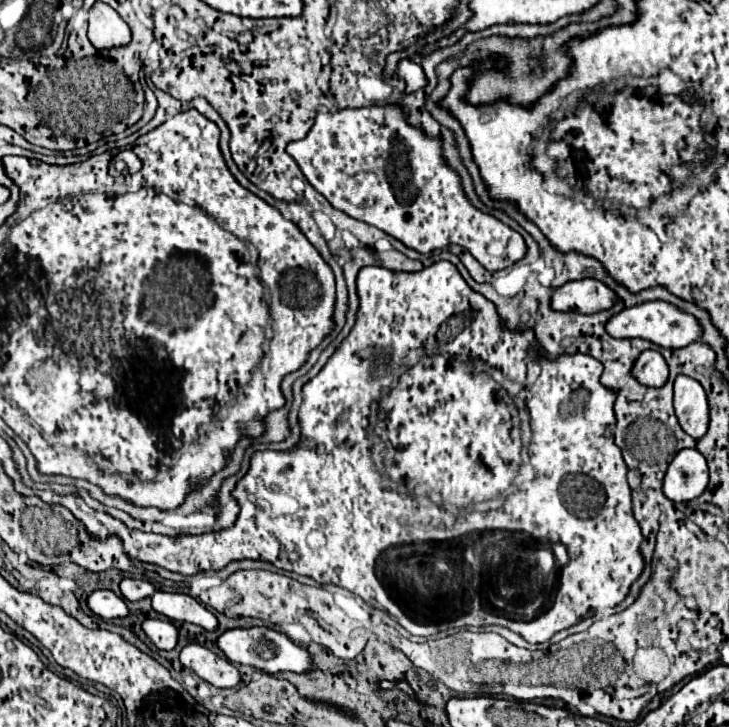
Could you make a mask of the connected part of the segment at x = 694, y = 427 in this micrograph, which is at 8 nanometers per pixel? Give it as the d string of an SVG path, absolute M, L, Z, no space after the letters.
M678 375L674 381L674 409L680 427L694 439L700 439L708 431L710 405L704 387L688 377Z

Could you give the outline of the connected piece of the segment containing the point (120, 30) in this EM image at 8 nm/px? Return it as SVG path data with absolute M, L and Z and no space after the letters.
M96 1L88 21L88 37L96 49L112 49L130 43L130 27L108 3Z

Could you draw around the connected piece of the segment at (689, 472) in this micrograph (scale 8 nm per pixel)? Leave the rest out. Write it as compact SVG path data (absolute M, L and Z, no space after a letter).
M682 449L664 477L664 495L672 501L692 501L708 487L708 465L700 451Z

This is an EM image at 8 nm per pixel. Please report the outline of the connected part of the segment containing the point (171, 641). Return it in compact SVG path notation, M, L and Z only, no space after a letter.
M146 619L142 623L144 633L150 637L150 641L164 651L170 651L178 643L178 629L172 621L162 621L162 619Z

